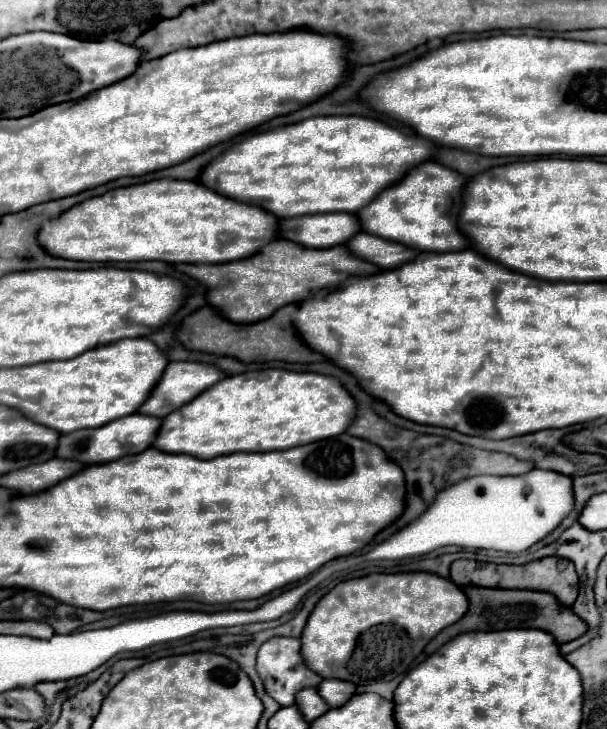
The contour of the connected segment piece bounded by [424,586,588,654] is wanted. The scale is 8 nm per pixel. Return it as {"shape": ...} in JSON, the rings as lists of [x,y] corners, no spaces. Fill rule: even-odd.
{"shape":[[[466,586],[464,588],[470,608],[462,620],[456,624],[444,628],[430,644],[424,648],[426,654],[434,654],[440,646],[444,646],[454,636],[468,632],[468,630],[506,630],[506,628],[538,628],[550,632],[558,644],[570,642],[580,638],[588,626],[584,620],[580,620],[578,630],[578,616],[572,612],[572,608],[562,606],[554,594],[548,592],[536,592],[536,590],[502,590],[502,588],[480,588],[480,586]]]}

